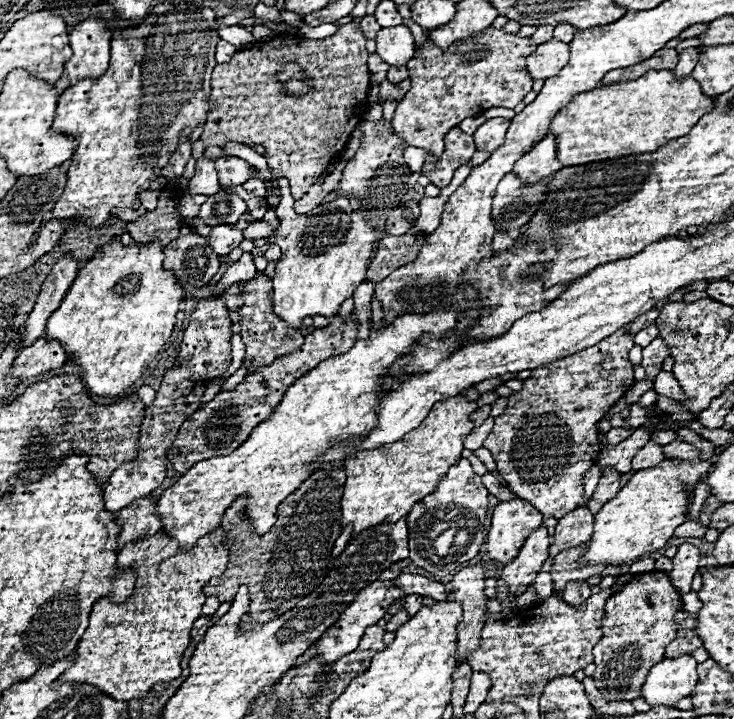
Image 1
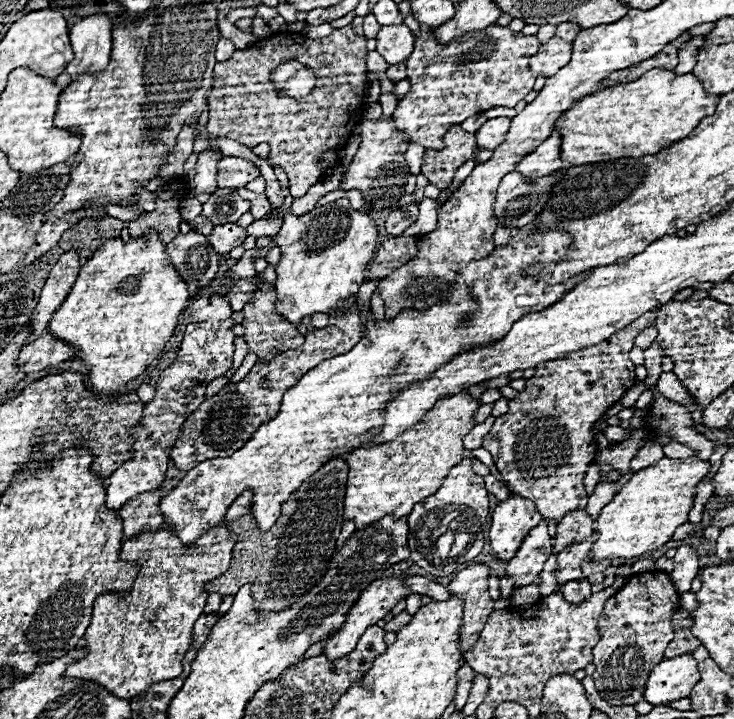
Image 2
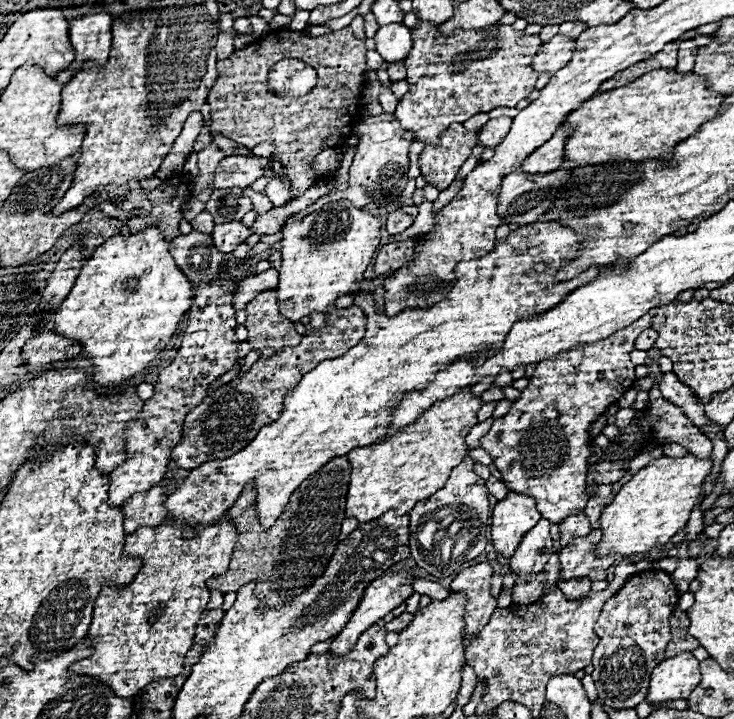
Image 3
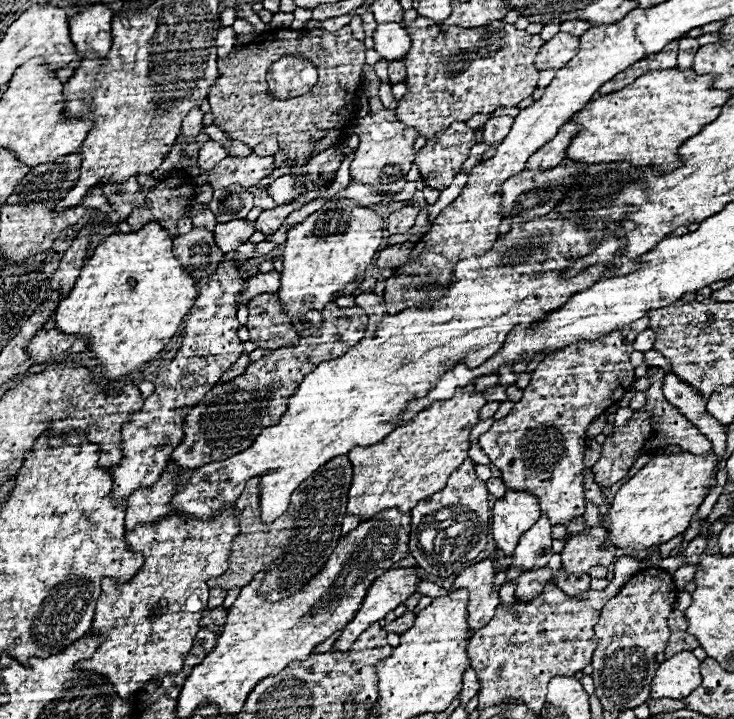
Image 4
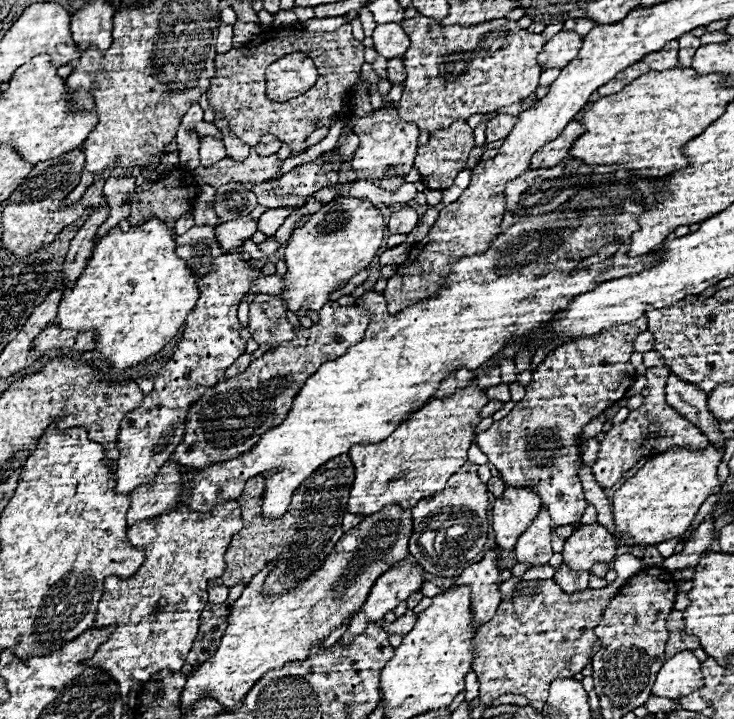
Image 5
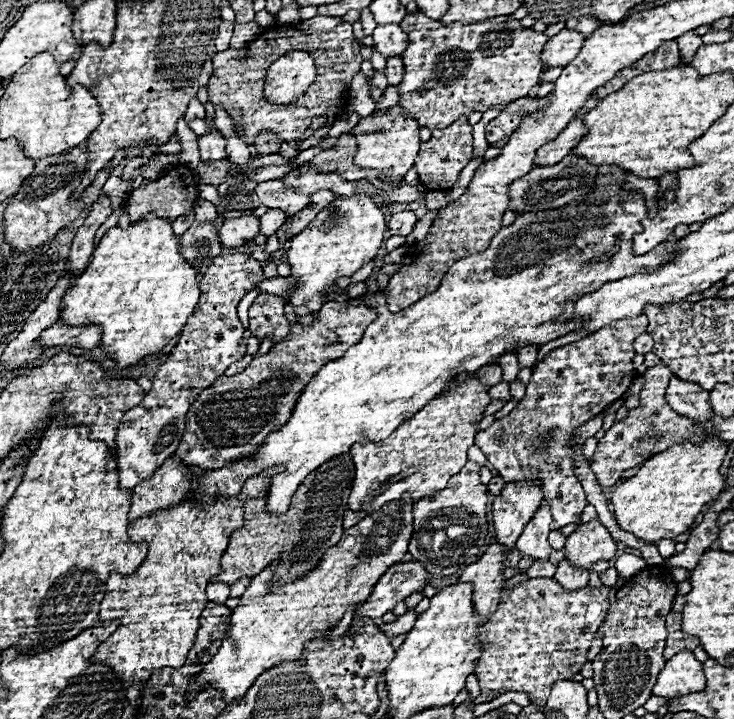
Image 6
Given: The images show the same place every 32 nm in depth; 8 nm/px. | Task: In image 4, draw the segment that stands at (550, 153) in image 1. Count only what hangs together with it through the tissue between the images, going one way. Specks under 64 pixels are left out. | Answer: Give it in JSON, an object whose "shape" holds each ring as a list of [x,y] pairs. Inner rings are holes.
{"shape":[[[566,124],[558,136],[554,140],[550,140],[548,144],[544,144],[540,150],[536,150],[528,164],[526,170],[550,170],[556,168],[564,158],[566,158],[566,144],[570,144],[570,136],[574,136],[574,132],[578,132],[578,124]]]}

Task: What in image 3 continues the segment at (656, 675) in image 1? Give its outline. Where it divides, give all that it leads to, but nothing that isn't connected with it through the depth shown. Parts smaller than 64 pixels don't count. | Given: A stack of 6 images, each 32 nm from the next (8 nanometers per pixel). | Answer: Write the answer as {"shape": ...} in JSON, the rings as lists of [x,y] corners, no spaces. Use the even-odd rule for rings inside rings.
{"shape":[[[682,652],[658,664],[652,672],[650,692],[646,700],[660,702],[660,700],[688,698],[688,694],[702,680],[698,672],[698,664],[700,662],[692,656],[692,652]]]}

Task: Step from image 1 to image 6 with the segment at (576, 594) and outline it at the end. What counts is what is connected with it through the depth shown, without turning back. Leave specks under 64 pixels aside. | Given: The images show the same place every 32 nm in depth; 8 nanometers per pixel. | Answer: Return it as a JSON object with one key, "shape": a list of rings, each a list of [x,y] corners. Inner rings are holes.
{"shape":[[[562,560],[554,574],[554,580],[562,584],[566,590],[576,590],[588,586],[588,570],[572,566],[570,560]]]}

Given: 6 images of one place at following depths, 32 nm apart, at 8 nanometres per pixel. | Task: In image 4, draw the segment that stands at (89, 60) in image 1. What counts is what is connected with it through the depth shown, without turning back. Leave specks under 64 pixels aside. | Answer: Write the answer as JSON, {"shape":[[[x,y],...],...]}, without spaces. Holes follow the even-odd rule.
{"shape":[[[92,4],[86,12],[70,18],[70,36],[76,44],[80,58],[96,52],[104,58],[112,44],[112,10],[108,4]]]}

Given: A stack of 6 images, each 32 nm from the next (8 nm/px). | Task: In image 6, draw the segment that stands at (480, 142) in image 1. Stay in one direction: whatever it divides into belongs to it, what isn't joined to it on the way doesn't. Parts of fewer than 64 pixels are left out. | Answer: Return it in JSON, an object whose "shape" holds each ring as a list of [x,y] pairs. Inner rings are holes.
{"shape":[[[502,112],[498,118],[488,122],[486,140],[494,144],[502,138],[508,138],[510,132],[514,132],[514,128],[518,128],[518,124],[522,122],[522,116],[526,116],[526,112]]]}

